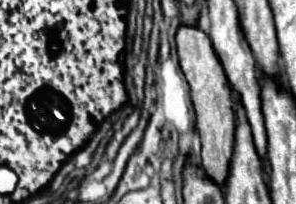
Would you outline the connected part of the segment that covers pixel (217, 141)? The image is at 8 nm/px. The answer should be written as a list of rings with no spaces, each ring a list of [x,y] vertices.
[[[182,25],[176,33],[176,45],[178,45],[180,67],[190,85],[190,97],[192,97],[192,105],[196,111],[196,129],[202,141],[200,165],[206,171],[206,175],[222,187],[228,179],[230,157],[232,157],[232,147],[234,147],[234,129],[236,129],[236,113],[234,113],[234,101],[230,101],[232,99],[230,85],[212,49],[210,39],[198,27]]]

